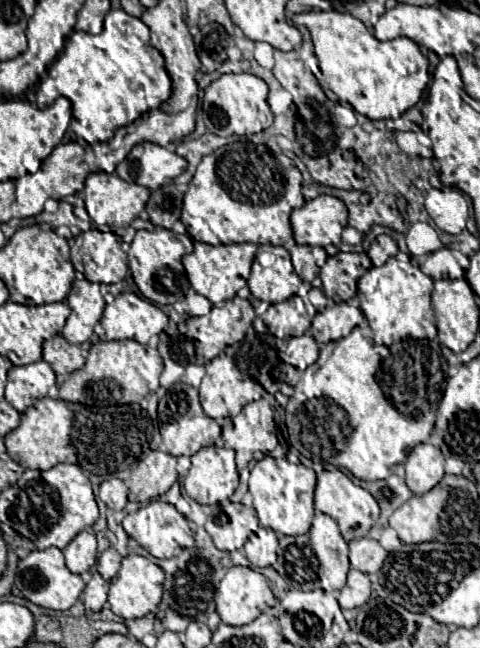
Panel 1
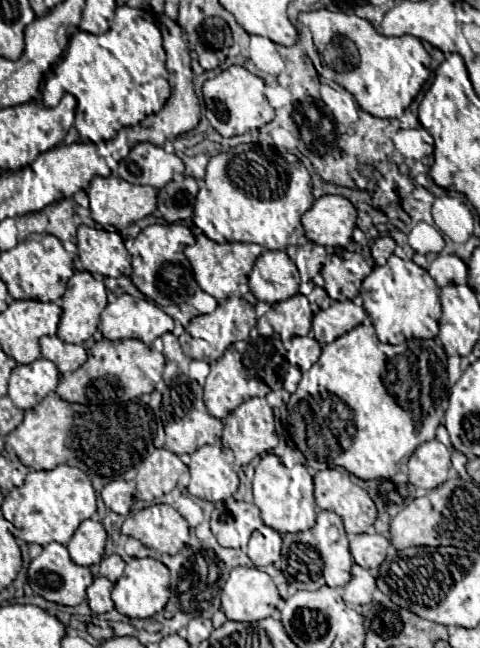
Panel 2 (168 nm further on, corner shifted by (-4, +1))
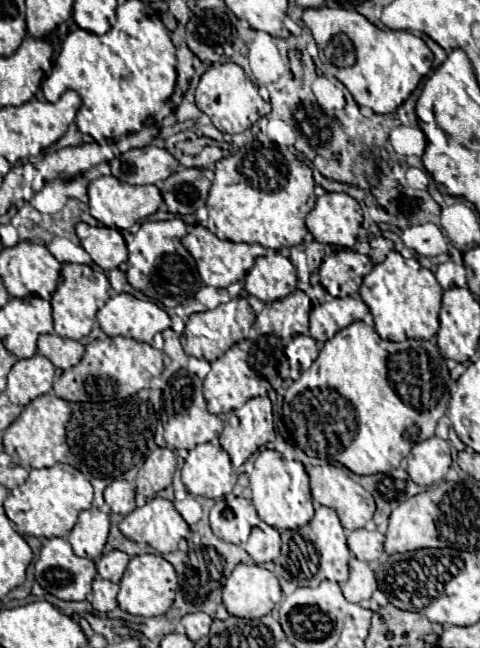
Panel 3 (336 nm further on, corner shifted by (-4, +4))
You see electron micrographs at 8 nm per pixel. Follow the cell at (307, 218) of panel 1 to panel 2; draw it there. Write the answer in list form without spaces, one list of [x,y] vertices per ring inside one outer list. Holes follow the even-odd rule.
[[[322,195],[302,215],[302,225],[308,241],[324,247],[348,247],[356,227],[356,209],[346,197]]]

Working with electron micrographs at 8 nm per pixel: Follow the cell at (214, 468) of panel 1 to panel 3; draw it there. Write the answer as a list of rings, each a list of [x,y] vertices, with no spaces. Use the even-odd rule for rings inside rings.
[[[206,442],[198,444],[194,450],[180,449],[174,452],[181,464],[182,482],[192,496],[222,498],[232,492],[236,484],[236,472],[230,456],[220,446]],[[184,451],[187,456],[182,458],[179,454]]]

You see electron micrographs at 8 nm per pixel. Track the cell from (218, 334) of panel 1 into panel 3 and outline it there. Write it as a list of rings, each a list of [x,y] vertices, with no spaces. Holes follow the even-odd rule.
[[[202,281],[202,286],[200,290],[195,294],[195,298],[205,305],[207,309],[206,312],[198,312],[198,314],[192,314],[190,320],[185,324],[184,334],[180,338],[184,352],[189,356],[194,356],[196,358],[204,358],[208,362],[212,362],[222,356],[232,346],[236,344],[238,340],[244,338],[244,334],[250,330],[250,326],[254,324],[254,310],[250,308],[250,304],[246,302],[246,298],[232,298],[232,302],[229,297],[224,297],[225,295],[220,295],[220,302],[218,298],[210,298],[208,290],[216,290],[218,288],[214,286],[208,286]],[[227,303],[228,304],[223,304]],[[220,305],[220,306],[219,306]],[[218,306],[218,308],[216,308]]]

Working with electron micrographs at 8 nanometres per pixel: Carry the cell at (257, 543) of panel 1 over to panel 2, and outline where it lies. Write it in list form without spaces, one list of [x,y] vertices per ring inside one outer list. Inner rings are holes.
[[[264,525],[252,533],[248,541],[248,557],[256,567],[272,565],[274,561],[280,559],[280,547],[282,547],[280,533]]]

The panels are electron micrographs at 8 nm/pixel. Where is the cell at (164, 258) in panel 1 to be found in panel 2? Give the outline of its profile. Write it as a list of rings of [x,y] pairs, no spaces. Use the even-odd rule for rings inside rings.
[[[172,223],[172,225],[150,225],[140,231],[136,237],[130,255],[132,255],[132,283],[156,305],[178,305],[186,303],[194,291],[198,289],[198,283],[194,281],[192,269],[188,259],[184,257],[184,247],[194,243],[194,235],[186,225]]]

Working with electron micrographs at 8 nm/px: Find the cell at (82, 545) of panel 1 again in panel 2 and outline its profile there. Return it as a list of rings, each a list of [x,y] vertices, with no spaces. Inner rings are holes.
[[[84,521],[76,529],[74,537],[66,545],[70,551],[70,557],[74,563],[82,567],[90,567],[94,563],[100,563],[104,555],[104,545],[106,545],[106,531],[100,521]]]

